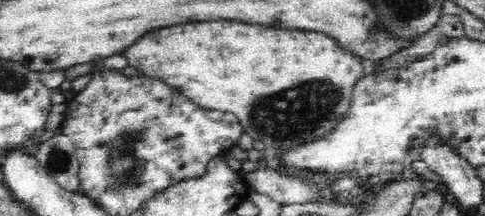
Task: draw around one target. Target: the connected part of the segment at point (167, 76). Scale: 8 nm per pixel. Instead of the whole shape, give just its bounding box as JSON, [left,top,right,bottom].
[123,21,363,149]

